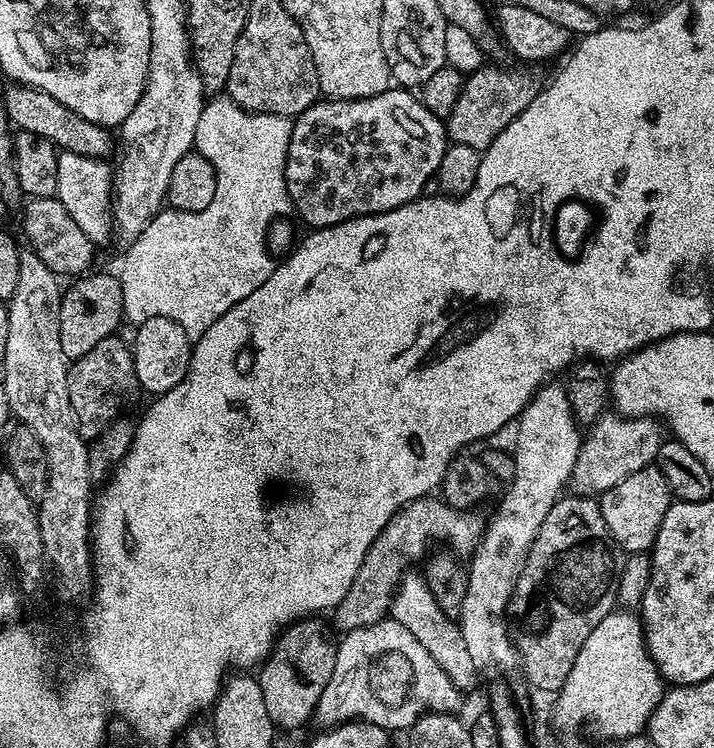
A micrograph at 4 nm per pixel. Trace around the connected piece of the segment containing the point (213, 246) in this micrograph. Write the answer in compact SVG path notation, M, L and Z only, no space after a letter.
M227 94L217 95L205 103L194 134L194 148L214 168L214 199L206 210L197 212L159 211L136 240L127 245L128 253L118 269L127 323L139 326L150 318L170 318L186 330L189 340L195 342L226 314L226 310L230 310L230 306L254 294L254 290L270 278L274 267L272 252L268 251L265 256L256 256L256 252L260 252L260 248L269 250L268 228L293 211L292 199L286 190L286 154L291 133L289 117L247 112Z

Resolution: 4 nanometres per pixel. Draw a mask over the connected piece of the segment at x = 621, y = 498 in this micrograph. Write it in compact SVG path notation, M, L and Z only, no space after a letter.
M649 466L630 474L630 478L622 478L618 486L603 492L598 503L617 549L631 554L651 549L658 538L658 526L662 526L662 518L666 518L666 510L674 503L674 497L666 478L662 478L662 470Z

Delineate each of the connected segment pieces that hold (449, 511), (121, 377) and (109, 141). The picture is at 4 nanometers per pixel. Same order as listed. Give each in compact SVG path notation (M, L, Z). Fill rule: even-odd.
M440 498L412 500L404 505L378 534L354 578L354 586L346 590L346 598L342 598L340 605L334 609L336 624L341 628L340 632L345 634L354 631L358 627L376 623L389 615L392 596L409 571L408 564L425 559L429 551L428 543L432 539L448 540L447 547L453 553L474 553L480 545L480 538L484 535L486 527L485 521L483 519L480 521L476 514L472 510L451 508Z
M113 334L102 338L102 342L98 342L98 346L90 350L90 354L82 354L82 358L71 361L68 370L70 406L76 415L76 428L88 442L95 440L113 422L121 419L123 412L120 411L131 398L133 385L136 384L129 341L119 340L118 337L119 335Z
M15 82L7 85L2 96L2 103L6 106L6 114L13 129L38 134L56 145L57 149L73 152L78 155L108 158L114 152L114 136L111 131L94 122L86 122L82 114L74 114L70 106L62 106L58 98L46 94L37 88L29 88Z

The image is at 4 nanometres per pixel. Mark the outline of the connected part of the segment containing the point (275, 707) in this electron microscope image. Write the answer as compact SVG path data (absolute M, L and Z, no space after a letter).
M305 618L283 629L277 636L268 659L263 661L259 669L262 699L266 702L266 711L277 729L300 728L307 720L311 721L319 698L334 674L337 645L328 637L320 620L323 619Z

